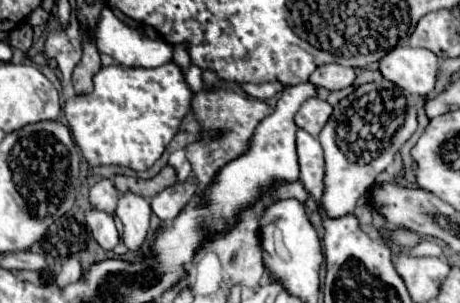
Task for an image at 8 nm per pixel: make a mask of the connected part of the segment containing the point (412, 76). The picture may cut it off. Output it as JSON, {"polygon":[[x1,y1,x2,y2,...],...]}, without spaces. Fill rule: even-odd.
{"polygon":[[411,45,395,47,379,61,379,73,403,87,411,95,427,95,435,87,437,57,427,49,415,49]]}

